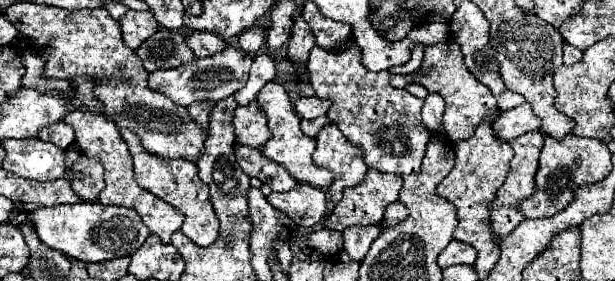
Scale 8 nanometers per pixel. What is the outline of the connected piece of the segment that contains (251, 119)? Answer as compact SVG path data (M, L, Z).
M253 100L247 106L237 106L233 112L233 132L239 144L259 148L269 140L267 120L265 114L261 114L257 102Z

